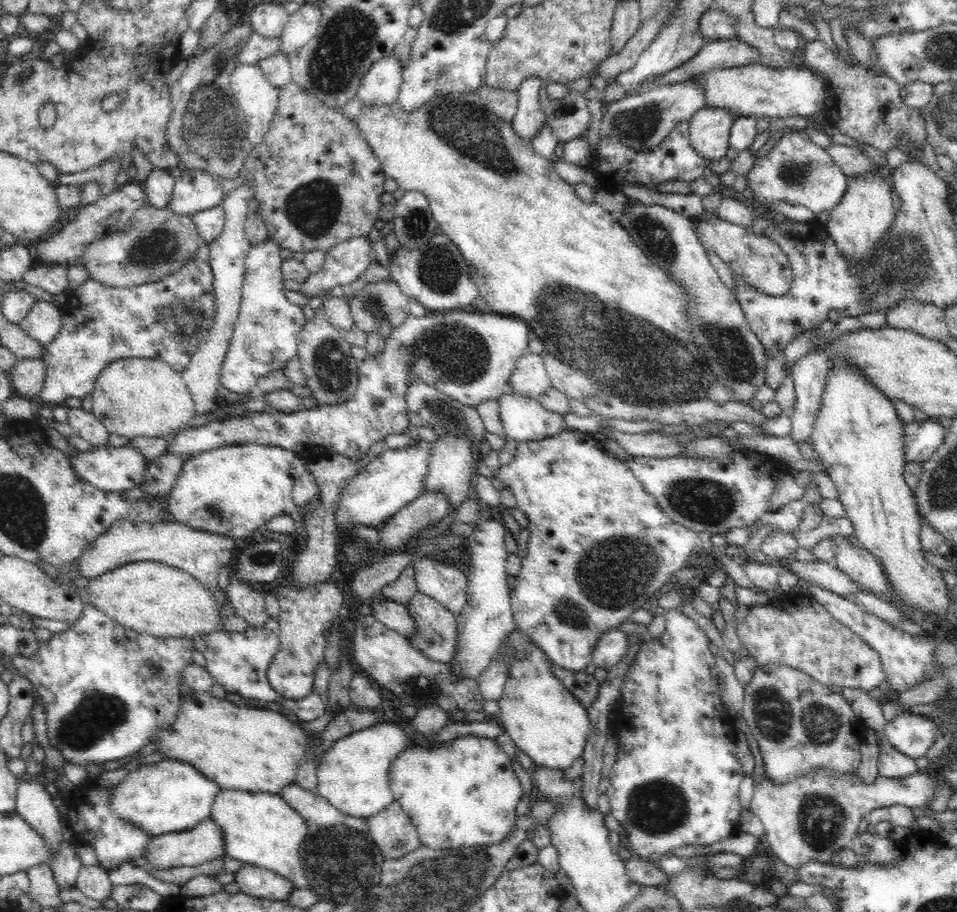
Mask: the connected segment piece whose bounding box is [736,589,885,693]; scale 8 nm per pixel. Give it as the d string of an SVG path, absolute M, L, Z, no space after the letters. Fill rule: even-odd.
M798 589L798 594L786 592L784 599L773 599L766 606L748 608L745 619L736 626L739 642L744 644L758 666L763 664L788 665L808 673L818 683L846 688L860 688L869 692L882 684L885 672L878 652L856 636L847 626L830 615L814 598Z

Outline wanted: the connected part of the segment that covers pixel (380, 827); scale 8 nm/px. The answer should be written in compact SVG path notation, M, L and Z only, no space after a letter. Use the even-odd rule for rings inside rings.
M396 801L369 816L366 822L370 838L386 859L402 858L421 845L418 831Z

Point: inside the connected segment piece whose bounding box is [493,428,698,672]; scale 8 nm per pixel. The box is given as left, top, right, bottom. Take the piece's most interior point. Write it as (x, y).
(599, 547)

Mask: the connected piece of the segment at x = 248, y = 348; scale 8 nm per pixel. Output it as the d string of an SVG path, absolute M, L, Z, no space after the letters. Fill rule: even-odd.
M266 238L262 244L252 244L245 261L244 280L238 318L234 323L234 330L228 343L225 359L220 372L220 384L238 394L250 392L256 388L256 383L262 376L267 376L273 370L283 370L286 363L297 356L299 332L304 328L307 320L302 307L286 299L284 295L284 280L282 276L281 248L271 239Z

